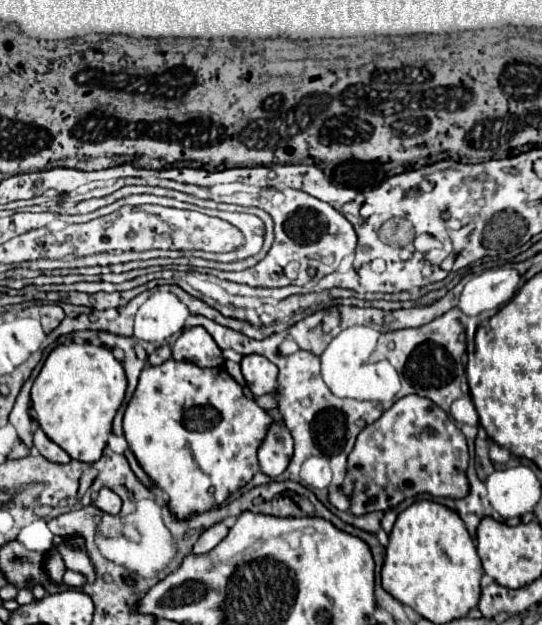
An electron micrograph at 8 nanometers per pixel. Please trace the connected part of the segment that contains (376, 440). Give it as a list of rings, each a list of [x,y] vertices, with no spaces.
[[[409,394],[397,400],[379,420],[365,426],[357,436],[355,448],[347,460],[347,474],[351,476],[355,488],[351,494],[351,512],[355,516],[365,516],[369,512],[389,512],[397,508],[403,500],[415,498],[419,494],[431,494],[441,498],[461,500],[469,494],[469,448],[463,432],[455,426],[453,418],[445,414],[437,404],[429,402],[429,398],[421,398]]]

